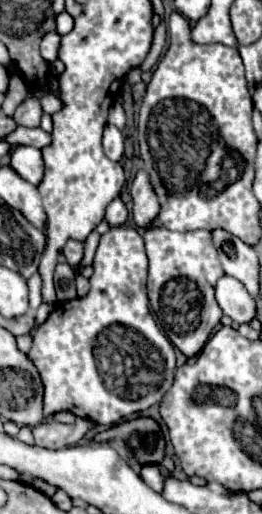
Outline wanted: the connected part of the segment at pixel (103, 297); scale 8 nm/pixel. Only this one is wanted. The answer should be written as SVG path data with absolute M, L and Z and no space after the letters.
M112 227L100 237L100 245L94 257L94 275L90 277L90 291L82 299L56 303L46 323L42 323L32 335L32 347L28 351L30 361L36 365L44 387L44 413L70 411L78 417L92 419L98 425L116 425L124 417L146 411L162 401L164 393L174 381L176 355L174 345L156 325L148 305L148 259L144 251L144 239L136 229Z

